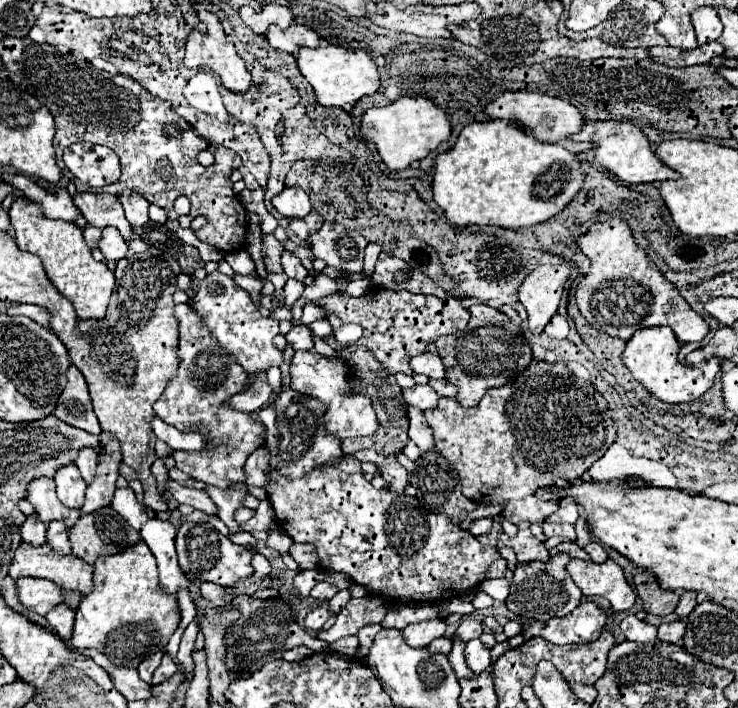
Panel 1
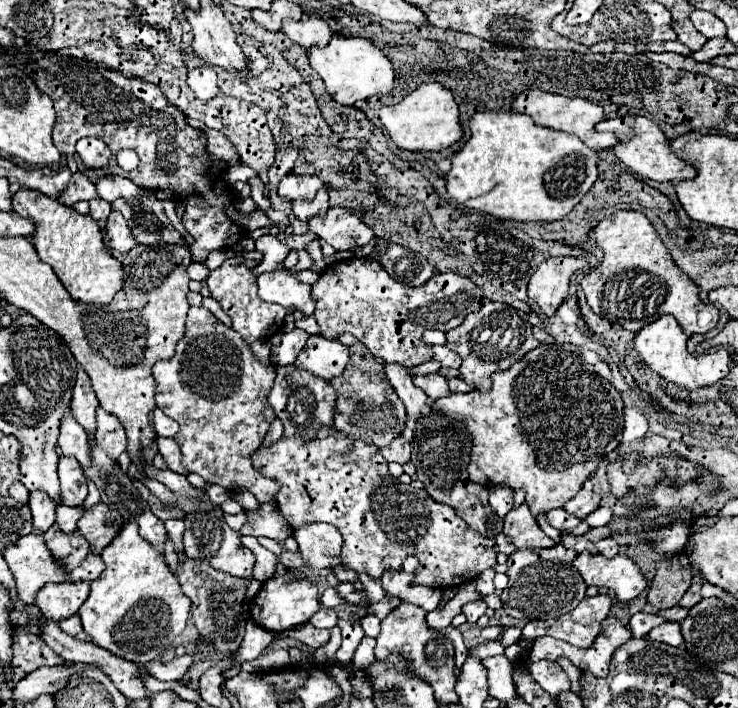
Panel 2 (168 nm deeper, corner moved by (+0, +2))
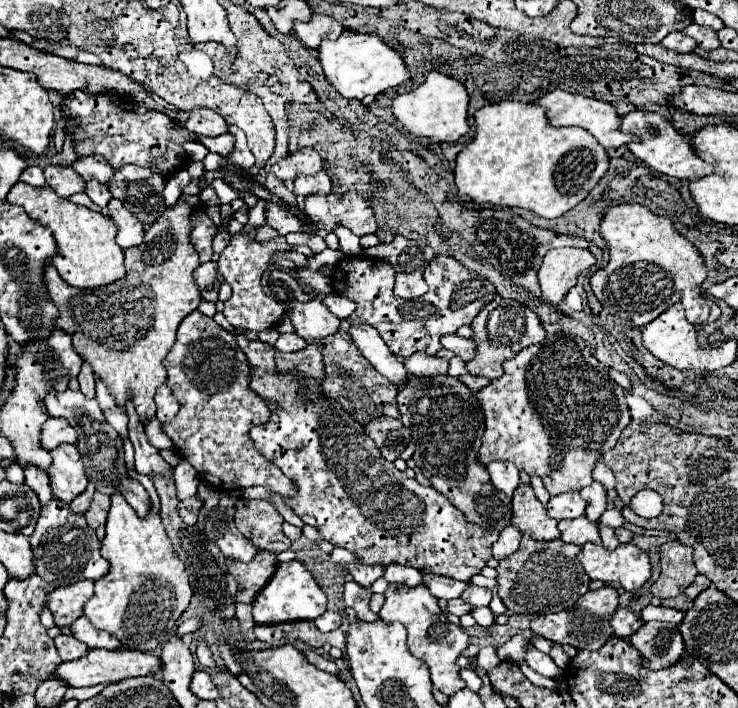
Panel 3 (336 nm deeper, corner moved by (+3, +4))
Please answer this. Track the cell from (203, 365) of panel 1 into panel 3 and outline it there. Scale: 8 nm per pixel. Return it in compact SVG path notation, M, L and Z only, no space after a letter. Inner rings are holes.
M195 310L183 318L177 340L165 356L163 366L167 368L167 384L179 400L181 410L161 428L173 440L175 450L205 482L219 490L269 486L287 498L297 494L293 480L267 462L249 438L249 430L257 424L265 424L271 412L267 404L247 388L251 368L247 356L235 342L235 334Z

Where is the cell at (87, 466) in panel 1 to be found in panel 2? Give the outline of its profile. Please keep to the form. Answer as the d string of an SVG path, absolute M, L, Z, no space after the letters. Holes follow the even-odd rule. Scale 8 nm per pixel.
M70 410L62 416L62 426L60 426L60 436L58 436L58 446L64 456L74 456L82 468L92 466L92 446L90 446L90 434L74 422Z

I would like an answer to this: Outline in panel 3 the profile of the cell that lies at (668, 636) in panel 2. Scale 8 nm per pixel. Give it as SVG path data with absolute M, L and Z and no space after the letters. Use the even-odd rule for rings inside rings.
M647 622L629 642L639 650L643 668L649 670L669 668L679 662L685 652L679 628L669 622Z

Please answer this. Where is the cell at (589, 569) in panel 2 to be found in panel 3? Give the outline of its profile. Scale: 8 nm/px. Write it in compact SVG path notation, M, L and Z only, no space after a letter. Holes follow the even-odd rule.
M585 544L579 562L591 580L619 582L623 590L637 590L651 578L651 560L635 544L619 544L613 552L605 546Z

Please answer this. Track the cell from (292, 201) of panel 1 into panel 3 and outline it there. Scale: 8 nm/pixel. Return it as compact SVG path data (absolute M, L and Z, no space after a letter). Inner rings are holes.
M299 148L271 166L273 174L283 182L295 180L299 174L315 174L321 168L323 168L323 160L313 148Z

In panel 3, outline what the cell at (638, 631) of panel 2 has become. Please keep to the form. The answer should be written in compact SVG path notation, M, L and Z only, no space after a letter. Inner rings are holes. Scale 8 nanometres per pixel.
M647 606L641 610L641 616L645 622L649 620L663 620L663 622L673 622L673 624L679 624L685 614L681 610L675 610L675 608L665 608L665 606Z

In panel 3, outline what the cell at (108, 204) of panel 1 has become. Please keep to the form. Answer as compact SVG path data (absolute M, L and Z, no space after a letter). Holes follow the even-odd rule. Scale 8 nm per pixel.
M47 166L47 186L51 186L61 198L69 198L75 192L83 192L85 180L71 166Z

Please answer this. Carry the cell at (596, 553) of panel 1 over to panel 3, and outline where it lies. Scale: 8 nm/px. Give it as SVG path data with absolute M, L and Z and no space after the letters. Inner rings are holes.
M601 526L601 540L603 540L603 546L613 550L615 546L619 546L619 540L615 538L615 528L607 528L607 526Z

